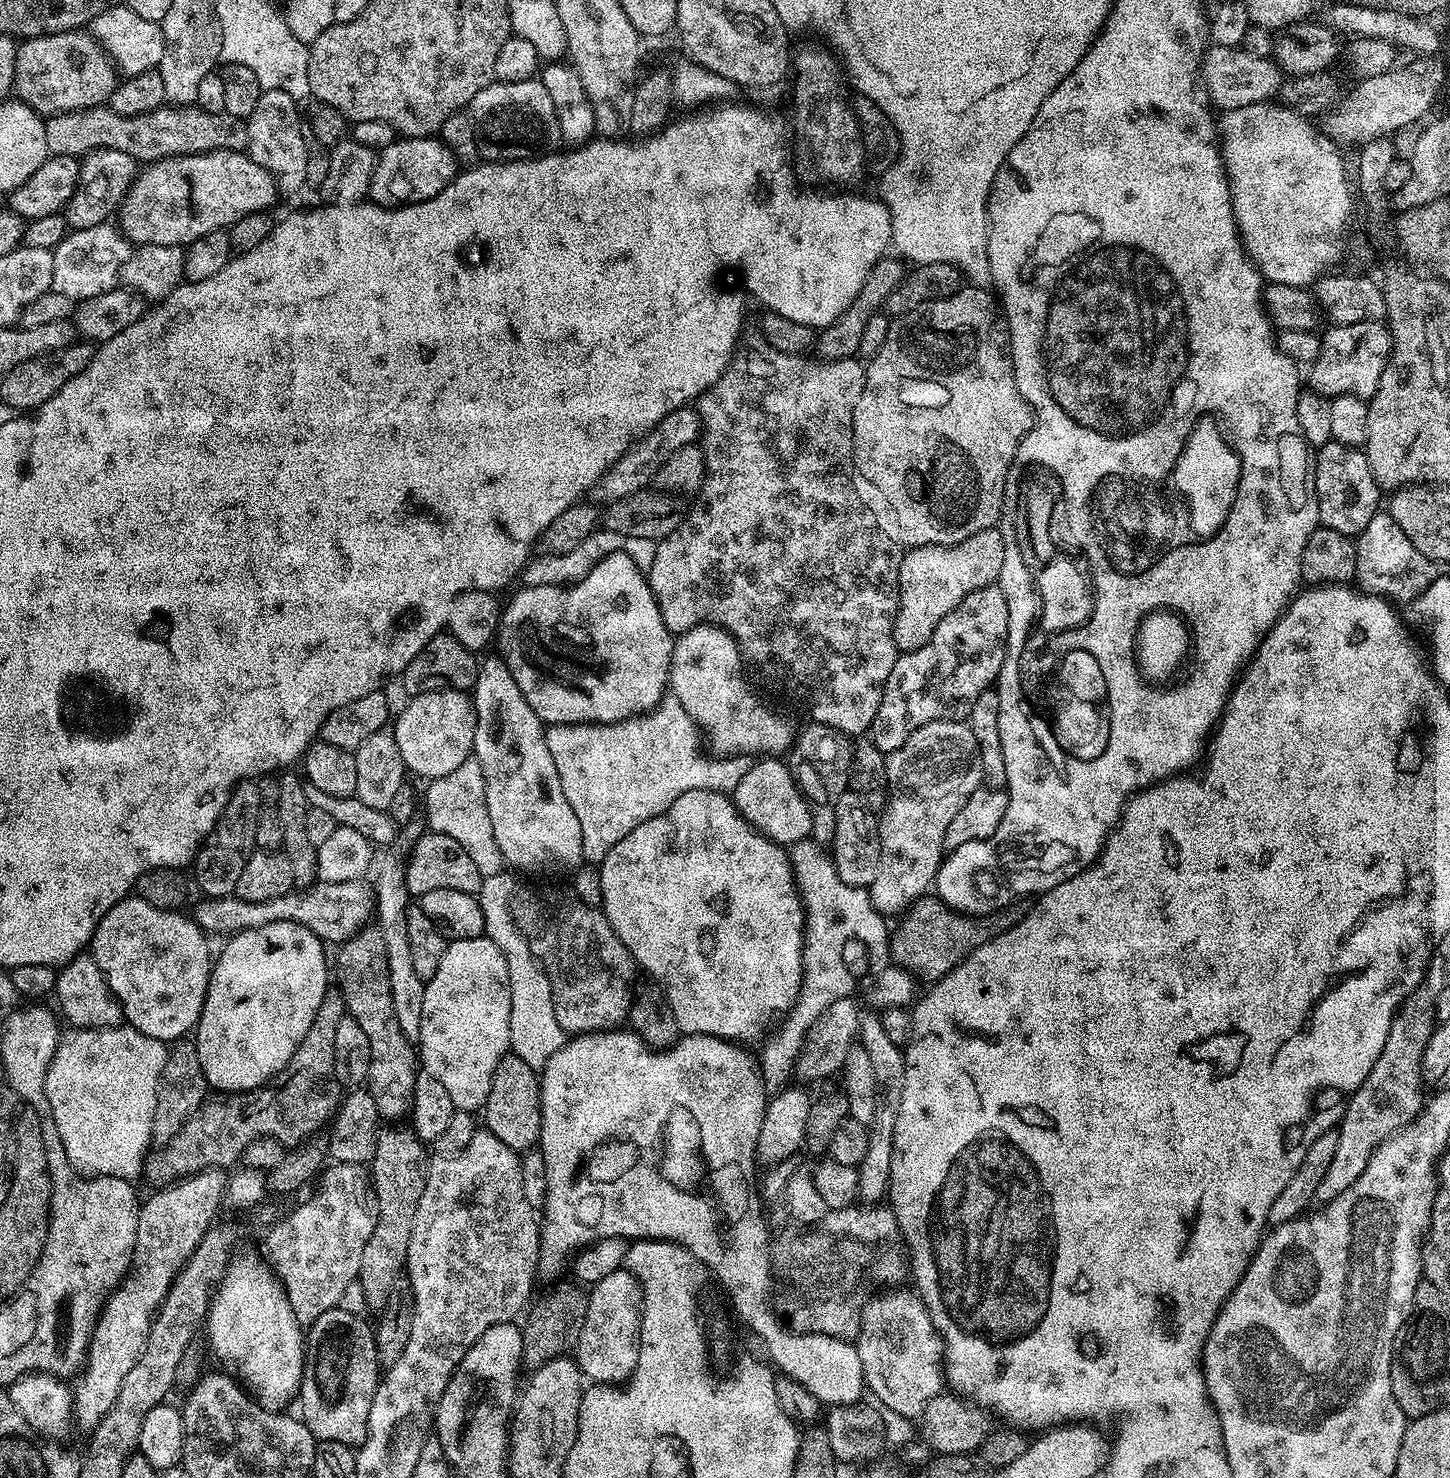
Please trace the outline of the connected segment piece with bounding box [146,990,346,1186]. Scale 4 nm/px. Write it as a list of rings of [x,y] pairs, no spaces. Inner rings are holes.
[[[329,991],[306,1038],[294,1050],[294,1058],[276,1077],[263,1088],[253,1092],[238,1092],[225,1095],[217,1104],[205,1103],[195,1116],[191,1116],[171,1143],[165,1145],[155,1156],[146,1160],[146,1177],[152,1186],[167,1186],[201,1172],[207,1168],[228,1170],[232,1160],[239,1161],[252,1143],[259,1141],[256,1128],[260,1128],[262,1138],[276,1141],[285,1149],[292,1150],[295,1144],[308,1140],[320,1127],[327,1125],[336,1115],[342,1099],[342,1085],[334,1074],[334,1030],[346,1014],[344,1000],[339,991]]]

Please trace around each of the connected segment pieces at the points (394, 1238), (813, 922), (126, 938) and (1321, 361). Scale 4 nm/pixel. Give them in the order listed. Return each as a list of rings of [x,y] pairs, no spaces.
[[[381,1127],[376,1139],[374,1158],[370,1165],[372,1192],[376,1196],[376,1225],[374,1226],[374,1234],[370,1234],[370,1242],[366,1242],[366,1250],[362,1250],[362,1266],[358,1277],[358,1283],[362,1286],[371,1309],[384,1308],[390,1298],[390,1290],[394,1290],[394,1286],[402,1279],[402,1273],[408,1263],[410,1230],[414,1230],[414,1210],[418,1210],[418,1202],[422,1198],[422,1190],[426,1186],[429,1159],[430,1152],[425,1141],[416,1137],[411,1127]]]
[[[811,838],[800,840],[787,849],[788,860],[792,864],[792,876],[796,879],[796,889],[800,894],[800,900],[804,903],[804,981],[800,987],[800,993],[796,999],[796,1005],[783,1019],[784,1029],[777,1036],[772,1037],[758,1056],[758,1071],[761,1084],[767,1095],[773,1096],[787,1087],[791,1081],[790,1076],[795,1073],[796,1063],[799,1060],[804,1042],[808,1038],[808,1032],[842,998],[852,996],[852,984],[854,977],[846,970],[846,962],[842,962],[842,950],[846,942],[857,940],[862,942],[869,950],[876,948],[887,949],[890,944],[890,928],[884,925],[885,917],[872,905],[872,898],[868,888],[851,888],[838,878],[838,870],[834,866],[829,849]]]
[[[129,894],[102,917],[90,941],[90,955],[120,1003],[123,1019],[142,1034],[165,1042],[179,1041],[195,1029],[212,977],[214,952],[208,949],[209,937],[191,915],[184,914],[180,910],[158,910],[158,906],[150,906],[150,902]]]
[[[1381,321],[1354,322],[1354,326],[1341,324],[1329,327],[1328,333],[1323,333],[1321,352],[1316,361],[1310,365],[1312,371],[1311,391],[1320,392],[1323,396],[1362,396],[1370,398],[1378,390],[1378,382],[1382,378],[1384,367],[1388,364],[1388,357],[1392,355],[1392,333]]]

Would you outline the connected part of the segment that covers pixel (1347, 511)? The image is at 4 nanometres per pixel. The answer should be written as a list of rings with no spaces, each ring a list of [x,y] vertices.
[[[1332,439],[1315,453],[1314,475],[1318,514],[1323,527],[1355,538],[1362,530],[1366,530],[1370,518],[1374,518],[1374,514],[1381,511],[1382,489],[1370,470],[1367,451],[1339,444]]]

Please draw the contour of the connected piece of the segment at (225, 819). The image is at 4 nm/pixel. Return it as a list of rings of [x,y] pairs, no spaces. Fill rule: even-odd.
[[[255,779],[241,780],[236,787],[228,793],[228,801],[214,826],[214,830],[207,836],[200,851],[196,853],[190,872],[194,877],[194,884],[204,891],[208,898],[218,896],[231,896],[238,886],[238,878],[246,867],[246,862],[257,851],[254,830],[258,827],[258,810],[262,803],[260,788]],[[196,875],[196,880],[195,876]]]

